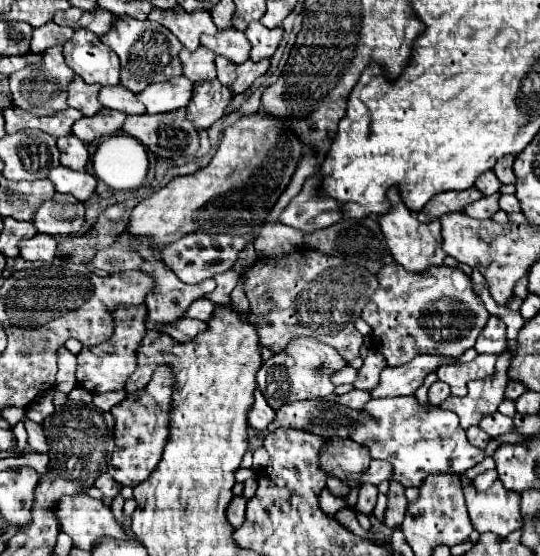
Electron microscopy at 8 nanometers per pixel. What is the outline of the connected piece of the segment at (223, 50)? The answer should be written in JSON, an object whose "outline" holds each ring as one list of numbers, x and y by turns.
{"outline":[[234,27,228,29,228,31,216,33,214,37,202,35,200,37,200,43,206,49,214,51,216,55,226,57,232,63,244,63,248,59,248,39,246,39,244,33,236,31]]}

